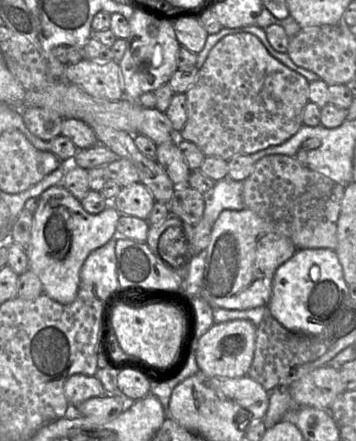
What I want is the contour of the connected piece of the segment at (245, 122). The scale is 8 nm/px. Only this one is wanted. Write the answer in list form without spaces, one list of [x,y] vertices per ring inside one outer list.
[[[250,33],[229,34],[210,50],[198,70],[196,82],[187,90],[187,121],[179,132],[179,140],[194,143],[205,156],[226,161],[236,155],[251,155],[284,143],[303,125],[302,114],[309,102],[309,81],[273,58],[261,41]]]

